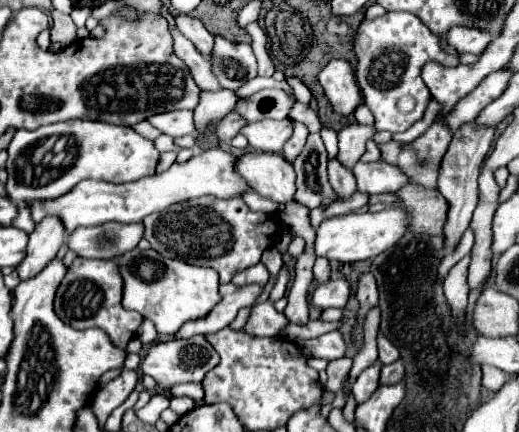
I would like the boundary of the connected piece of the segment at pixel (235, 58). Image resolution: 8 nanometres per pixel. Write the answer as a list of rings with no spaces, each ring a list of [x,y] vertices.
[[[215,37],[211,63],[221,87],[225,89],[235,91],[257,77],[257,59],[247,43],[231,43],[223,37]]]

